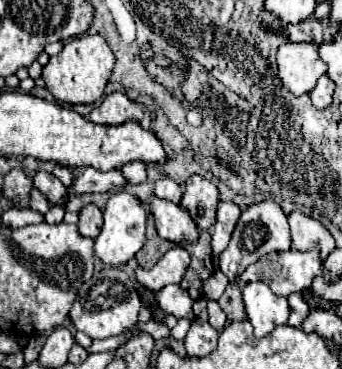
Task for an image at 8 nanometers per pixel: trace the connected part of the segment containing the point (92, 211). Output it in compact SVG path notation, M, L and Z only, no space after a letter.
M87 205L79 211L79 233L83 237L89 237L89 239L95 239L103 227L103 213L95 207L95 205Z

